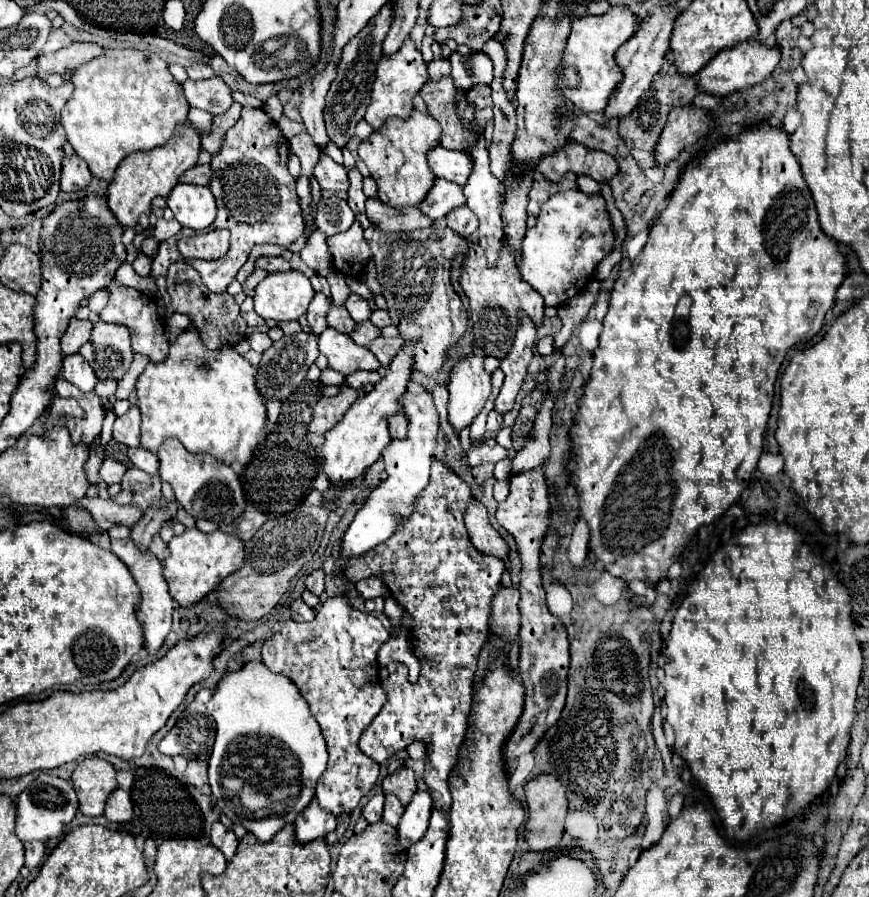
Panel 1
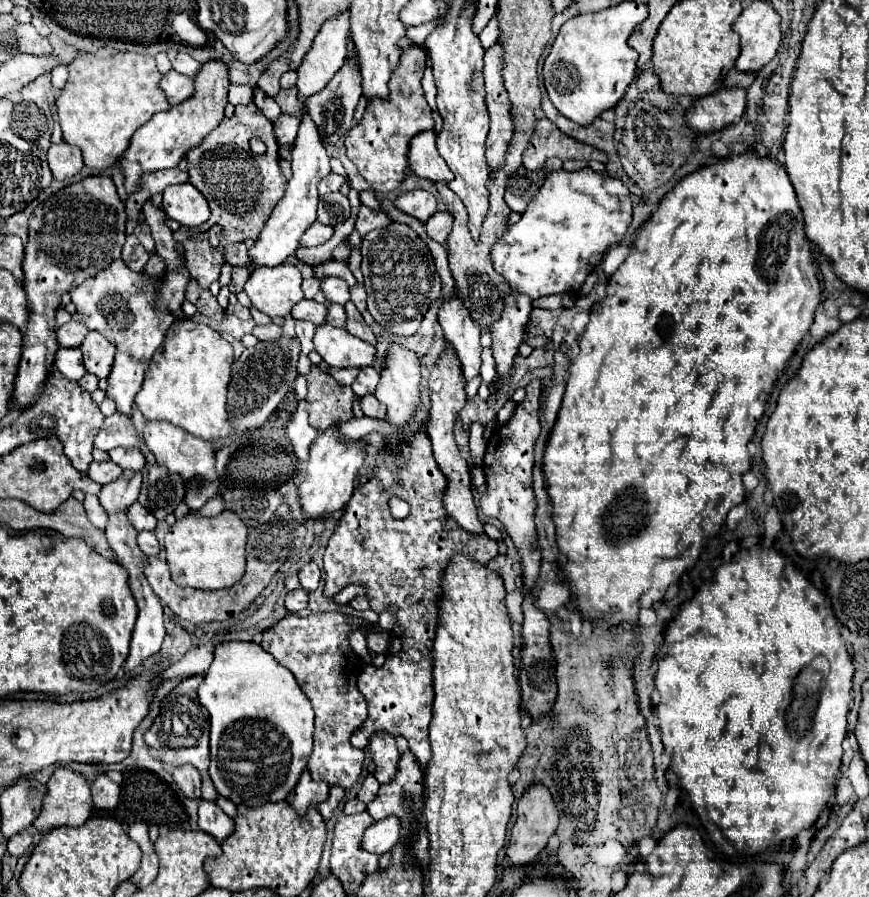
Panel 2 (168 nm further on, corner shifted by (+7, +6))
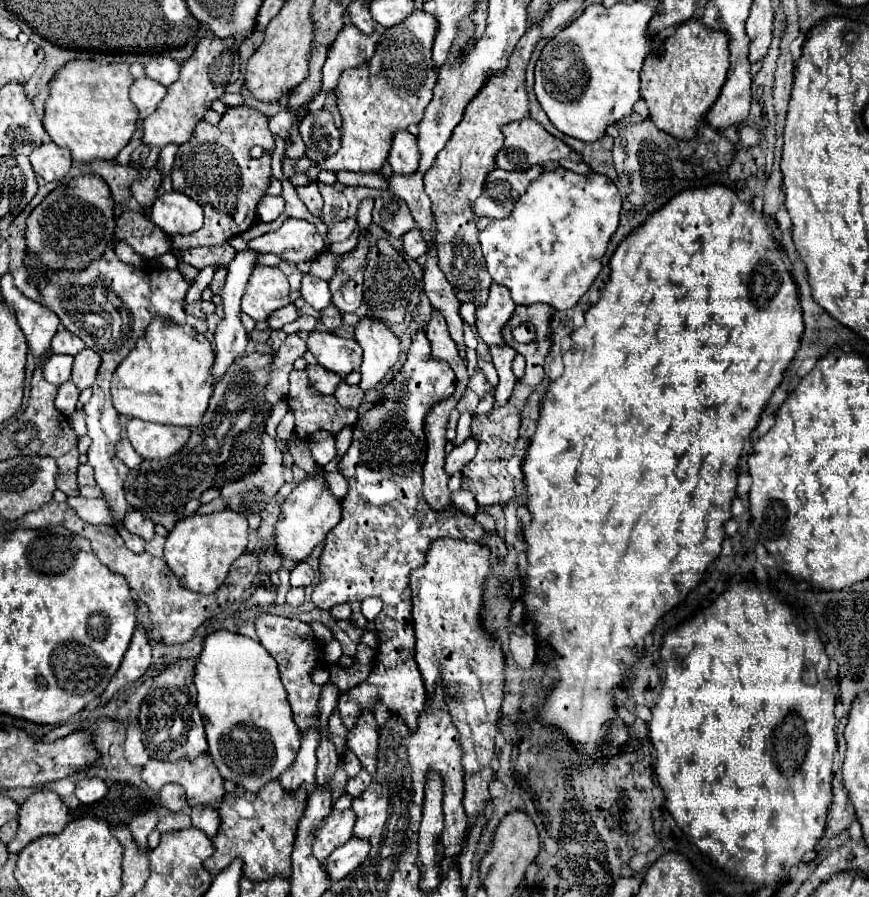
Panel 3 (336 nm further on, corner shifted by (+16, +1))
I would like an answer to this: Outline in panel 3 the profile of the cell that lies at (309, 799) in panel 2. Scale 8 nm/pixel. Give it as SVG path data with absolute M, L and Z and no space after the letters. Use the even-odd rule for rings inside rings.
M308 732L308 734L300 734L302 736L302 744L300 750L296 754L296 760L292 762L292 766L280 774L280 784L286 790L296 790L298 786L312 786L312 782L316 782L316 746L318 746L318 734L316 732Z

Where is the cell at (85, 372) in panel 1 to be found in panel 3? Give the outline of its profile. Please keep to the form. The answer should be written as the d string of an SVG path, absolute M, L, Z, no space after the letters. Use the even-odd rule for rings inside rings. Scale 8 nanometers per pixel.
M52 354L48 362L44 364L44 378L56 386L64 384L70 380L70 370L72 370L72 356L62 356L62 354Z

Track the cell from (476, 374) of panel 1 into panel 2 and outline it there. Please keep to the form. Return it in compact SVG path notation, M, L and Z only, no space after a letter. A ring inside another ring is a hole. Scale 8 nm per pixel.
M459 297L447 299L439 309L439 325L443 327L445 341L453 347L465 383L479 375L481 369L481 343L479 327L473 323L469 311Z

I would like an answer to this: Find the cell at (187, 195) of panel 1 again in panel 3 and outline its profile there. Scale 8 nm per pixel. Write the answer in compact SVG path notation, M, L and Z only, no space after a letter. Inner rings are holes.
M168 192L156 198L150 210L150 218L156 226L160 226L166 234L192 234L202 228L204 214L200 204L180 192Z

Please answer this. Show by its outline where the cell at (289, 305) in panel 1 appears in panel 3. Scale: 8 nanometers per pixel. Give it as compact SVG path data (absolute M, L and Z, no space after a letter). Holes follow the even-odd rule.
M256 266L242 296L242 312L252 320L266 320L274 310L290 304L290 286L280 268Z

